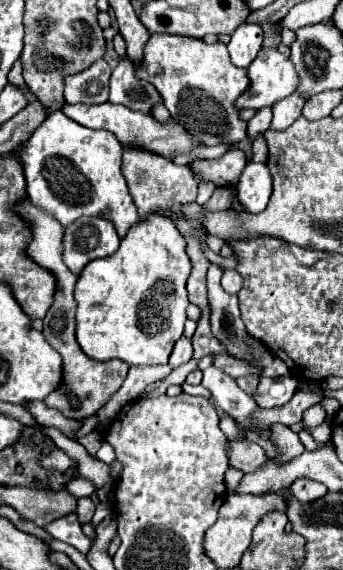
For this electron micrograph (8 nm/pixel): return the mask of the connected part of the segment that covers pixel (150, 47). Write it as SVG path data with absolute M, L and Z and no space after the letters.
M153 33L149 41L145 43L141 65L135 65L135 75L139 79L151 81L157 87L171 117L179 121L185 129L191 129L191 133L195 133L195 139L203 141L203 145L239 143L245 137L247 125L239 119L239 111L233 107L233 103L249 85L247 69L239 69L231 63L225 43L221 41L205 43L203 39L193 39L193 37L183 37L183 35Z

